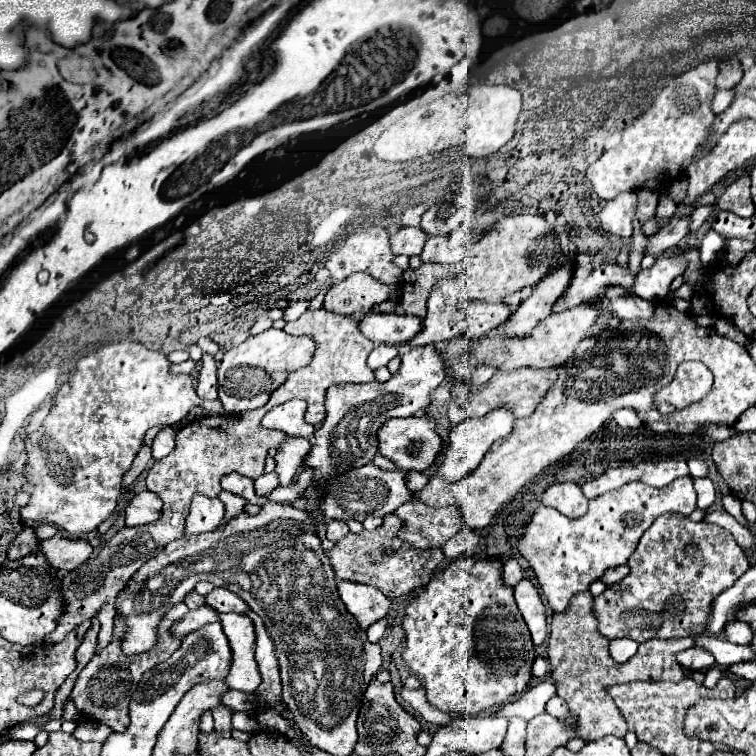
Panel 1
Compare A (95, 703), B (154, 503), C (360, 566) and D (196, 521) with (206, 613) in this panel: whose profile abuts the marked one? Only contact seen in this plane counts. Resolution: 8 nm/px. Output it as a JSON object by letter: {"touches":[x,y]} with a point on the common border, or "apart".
{"A":{"touches":[178,622]},"B":"apart","C":"apart","D":"apart"}

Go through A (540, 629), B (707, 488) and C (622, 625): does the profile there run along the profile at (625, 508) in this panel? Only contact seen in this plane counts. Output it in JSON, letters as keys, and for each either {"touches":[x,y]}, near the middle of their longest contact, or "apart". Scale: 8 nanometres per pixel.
{"A":{"touches":[542,595]},"B":{"touches":[695,492]},"C":{"touches":[650,526]}}

